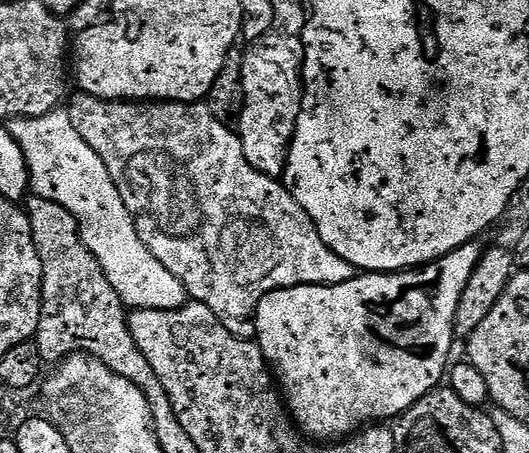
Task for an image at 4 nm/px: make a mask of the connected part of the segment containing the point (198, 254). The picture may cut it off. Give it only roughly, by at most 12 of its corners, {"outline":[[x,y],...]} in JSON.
{"outline":[[73,92],[142,243],[225,323],[337,284],[211,105]]}

